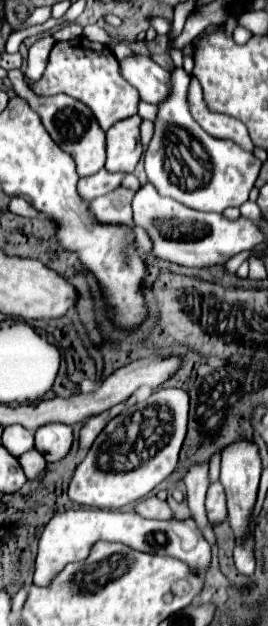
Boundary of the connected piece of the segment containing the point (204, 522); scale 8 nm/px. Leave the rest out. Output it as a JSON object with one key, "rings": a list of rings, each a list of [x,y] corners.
{"rings":[[[208,464],[192,466],[192,470],[188,470],[188,474],[184,478],[184,484],[186,484],[186,502],[188,502],[188,508],[192,512],[194,522],[202,530],[208,544],[218,546],[214,526],[208,522],[206,510],[204,510],[204,496],[208,490]]]}

